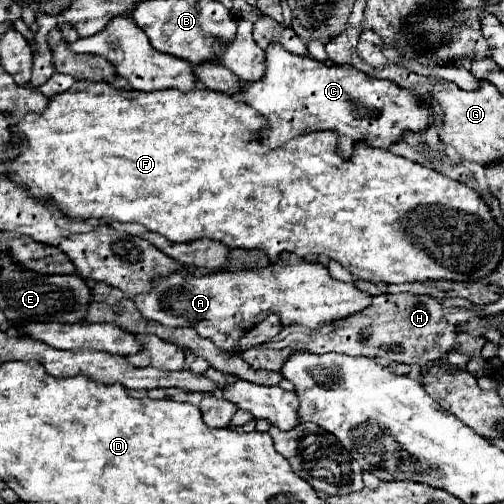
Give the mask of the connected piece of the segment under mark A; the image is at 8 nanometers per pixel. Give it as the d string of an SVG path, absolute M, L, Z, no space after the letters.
M282 257L278 265L272 263L270 267L262 271L246 269L242 273L214 273L214 275L204 275L204 277L196 277L190 271L172 273L170 277L154 279L152 293L136 297L136 307L146 319L158 321L168 327L194 327L198 335L212 339L214 345L222 351L236 351L238 339L244 335L242 325L256 325L270 313L276 313L284 325L298 323L308 329L320 329L322 325L330 325L334 321L340 321L344 317L364 311L366 307L370 307L370 303L372 303L372 297L360 291L354 283L336 281L334 277L330 277L328 267L324 267L322 263L310 263L300 257Z

